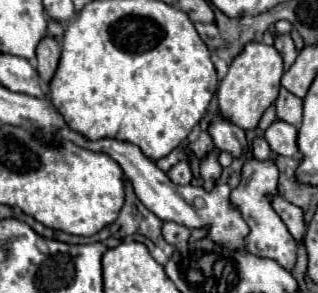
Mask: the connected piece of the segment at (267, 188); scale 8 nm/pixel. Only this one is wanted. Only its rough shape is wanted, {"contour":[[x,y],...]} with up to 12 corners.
{"contour":[[245,160],[231,202],[247,250],[293,270],[297,242],[271,208],[277,164]]}

